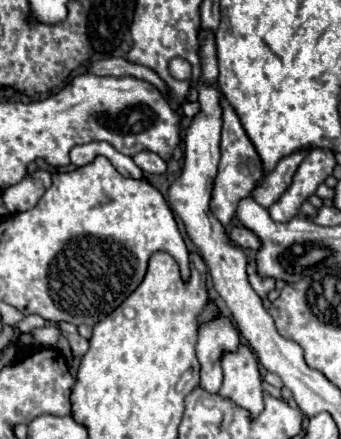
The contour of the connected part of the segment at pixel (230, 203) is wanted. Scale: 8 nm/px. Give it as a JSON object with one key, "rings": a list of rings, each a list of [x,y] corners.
{"rings":[[[222,98],[222,110],[224,110],[224,126],[222,126],[222,158],[218,166],[218,174],[214,178],[214,190],[212,190],[212,200],[210,200],[210,212],[226,226],[234,212],[236,206],[242,198],[250,196],[254,186],[264,178],[262,172],[262,162],[256,154],[256,148],[252,146],[250,138],[246,136],[236,112],[230,108],[230,104]]]}

